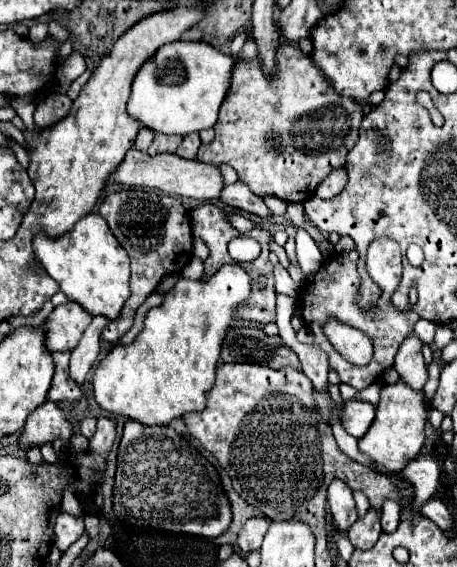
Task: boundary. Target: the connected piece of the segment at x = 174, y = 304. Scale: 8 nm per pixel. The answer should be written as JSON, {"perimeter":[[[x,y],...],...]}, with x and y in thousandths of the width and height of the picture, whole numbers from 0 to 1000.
{"perimeter":[[[492,466],[462,494],[392,490],[361,519],[361,533],[326,550],[317,578],[291,607],[256,607],[212,646],[204,663],[204,688],[212,713],[247,734],[269,734],[317,751],[365,751],[379,737],[409,727],[440,727],[449,720],[449,695],[470,677],[470,649],[479,638],[484,600],[510,568],[514,540],[536,533],[549,515],[545,483],[519,466]]]}

